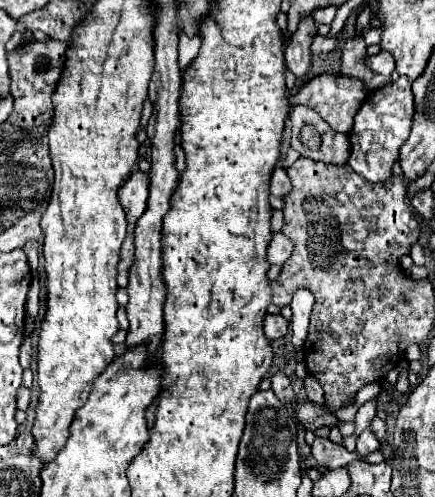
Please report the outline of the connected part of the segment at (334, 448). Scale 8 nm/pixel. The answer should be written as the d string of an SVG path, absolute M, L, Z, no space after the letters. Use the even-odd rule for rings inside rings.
M317 437L315 439L315 443L311 447L311 455L321 465L327 465L327 469L347 467L351 461L361 459L356 451L349 452L343 445L337 445L337 443L329 441L327 437Z

